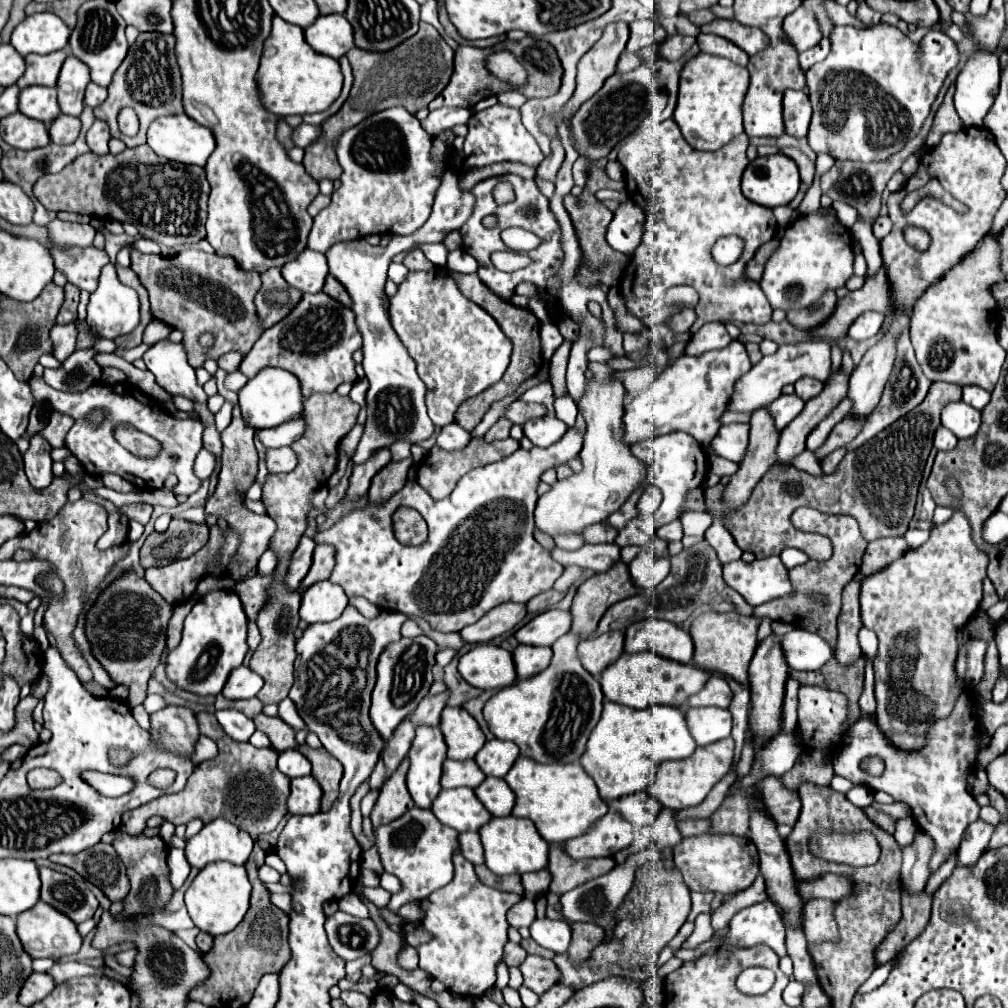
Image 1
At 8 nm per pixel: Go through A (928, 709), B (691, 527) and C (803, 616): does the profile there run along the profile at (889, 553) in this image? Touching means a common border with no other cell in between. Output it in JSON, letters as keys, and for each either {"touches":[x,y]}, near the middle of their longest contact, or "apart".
{"A":{"touches":[885,567]},"B":"apart","C":{"touches":[862,557]}}

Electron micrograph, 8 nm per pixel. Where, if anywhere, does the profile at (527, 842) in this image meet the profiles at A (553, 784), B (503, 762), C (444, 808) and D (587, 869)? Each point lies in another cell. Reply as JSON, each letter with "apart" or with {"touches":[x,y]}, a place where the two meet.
{"A":{"touches":[533,825]},"B":"apart","C":{"touches":[484,823]},"D":{"touches":[547,856]}}

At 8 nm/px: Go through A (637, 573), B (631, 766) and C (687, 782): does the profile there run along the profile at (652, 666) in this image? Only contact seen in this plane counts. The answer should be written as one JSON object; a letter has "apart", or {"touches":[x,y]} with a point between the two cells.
{"A":"apart","B":{"touches":[643,708]},"C":"apart"}

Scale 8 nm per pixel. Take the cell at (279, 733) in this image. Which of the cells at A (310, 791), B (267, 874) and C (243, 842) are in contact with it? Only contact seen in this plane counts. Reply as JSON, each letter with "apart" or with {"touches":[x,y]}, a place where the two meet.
{"A":"apart","B":"apart","C":"apart"}

